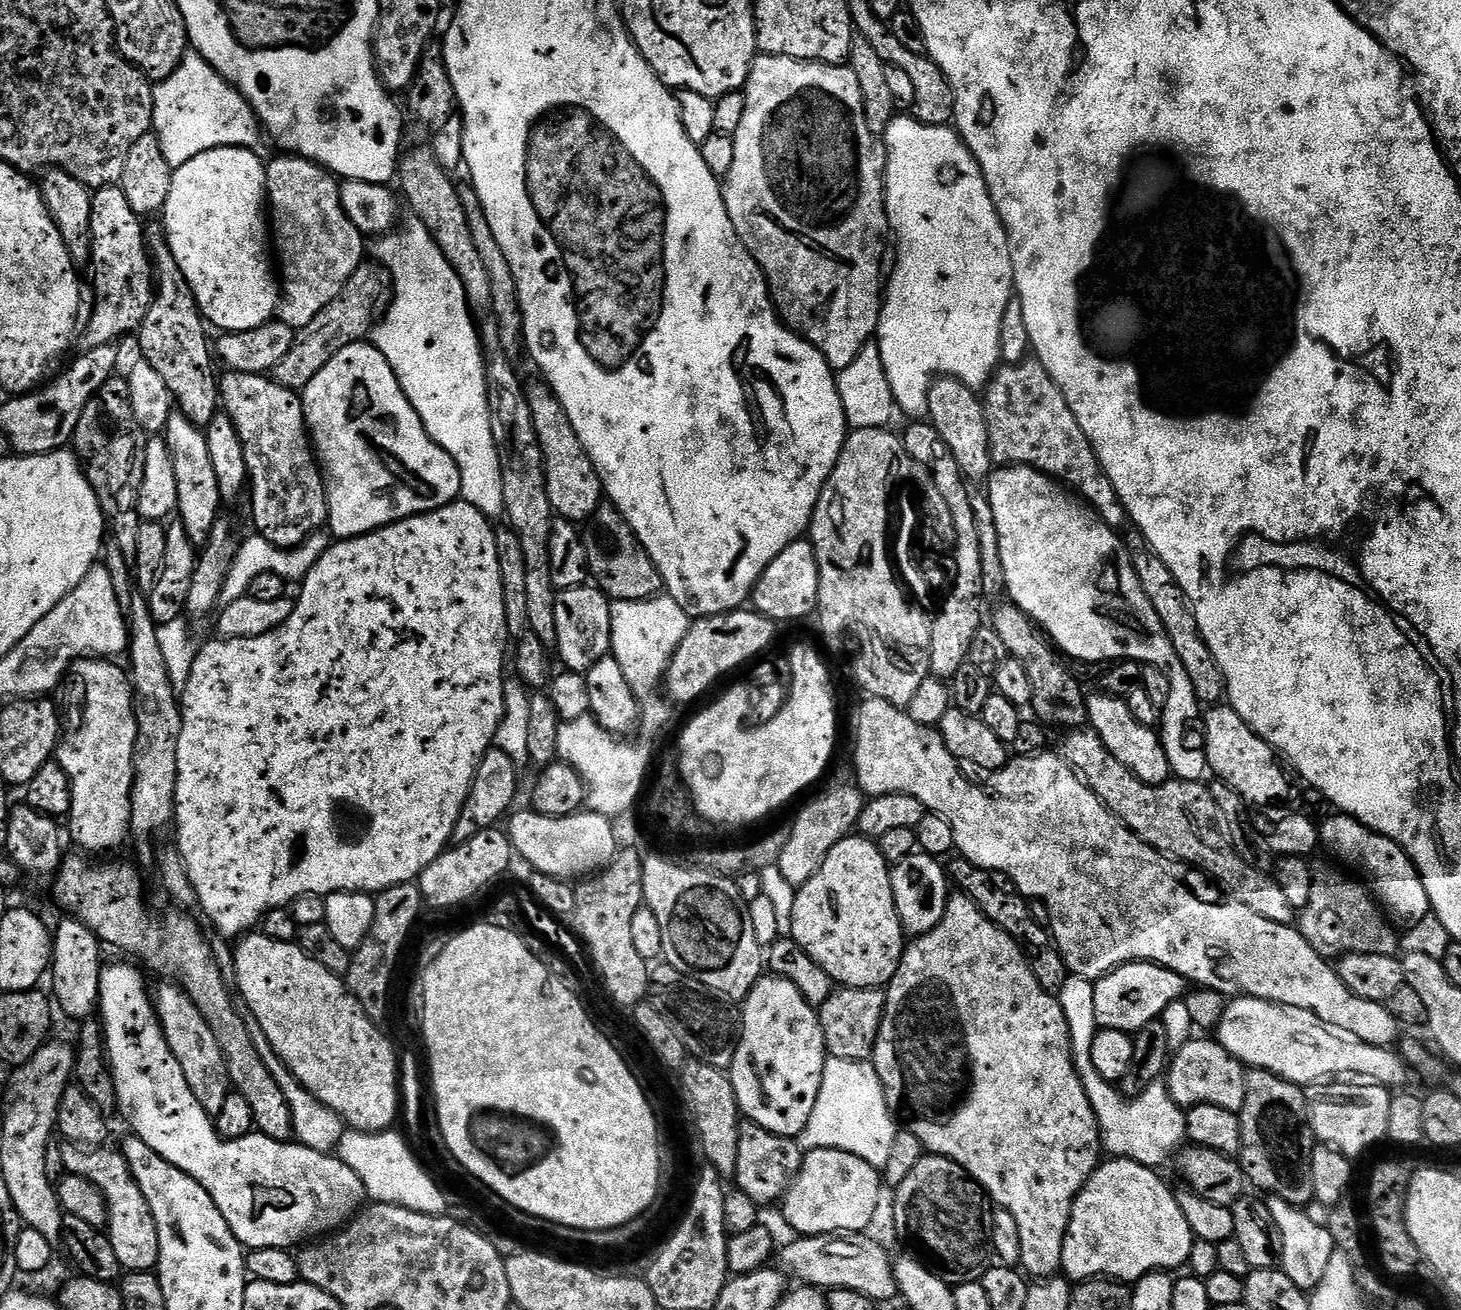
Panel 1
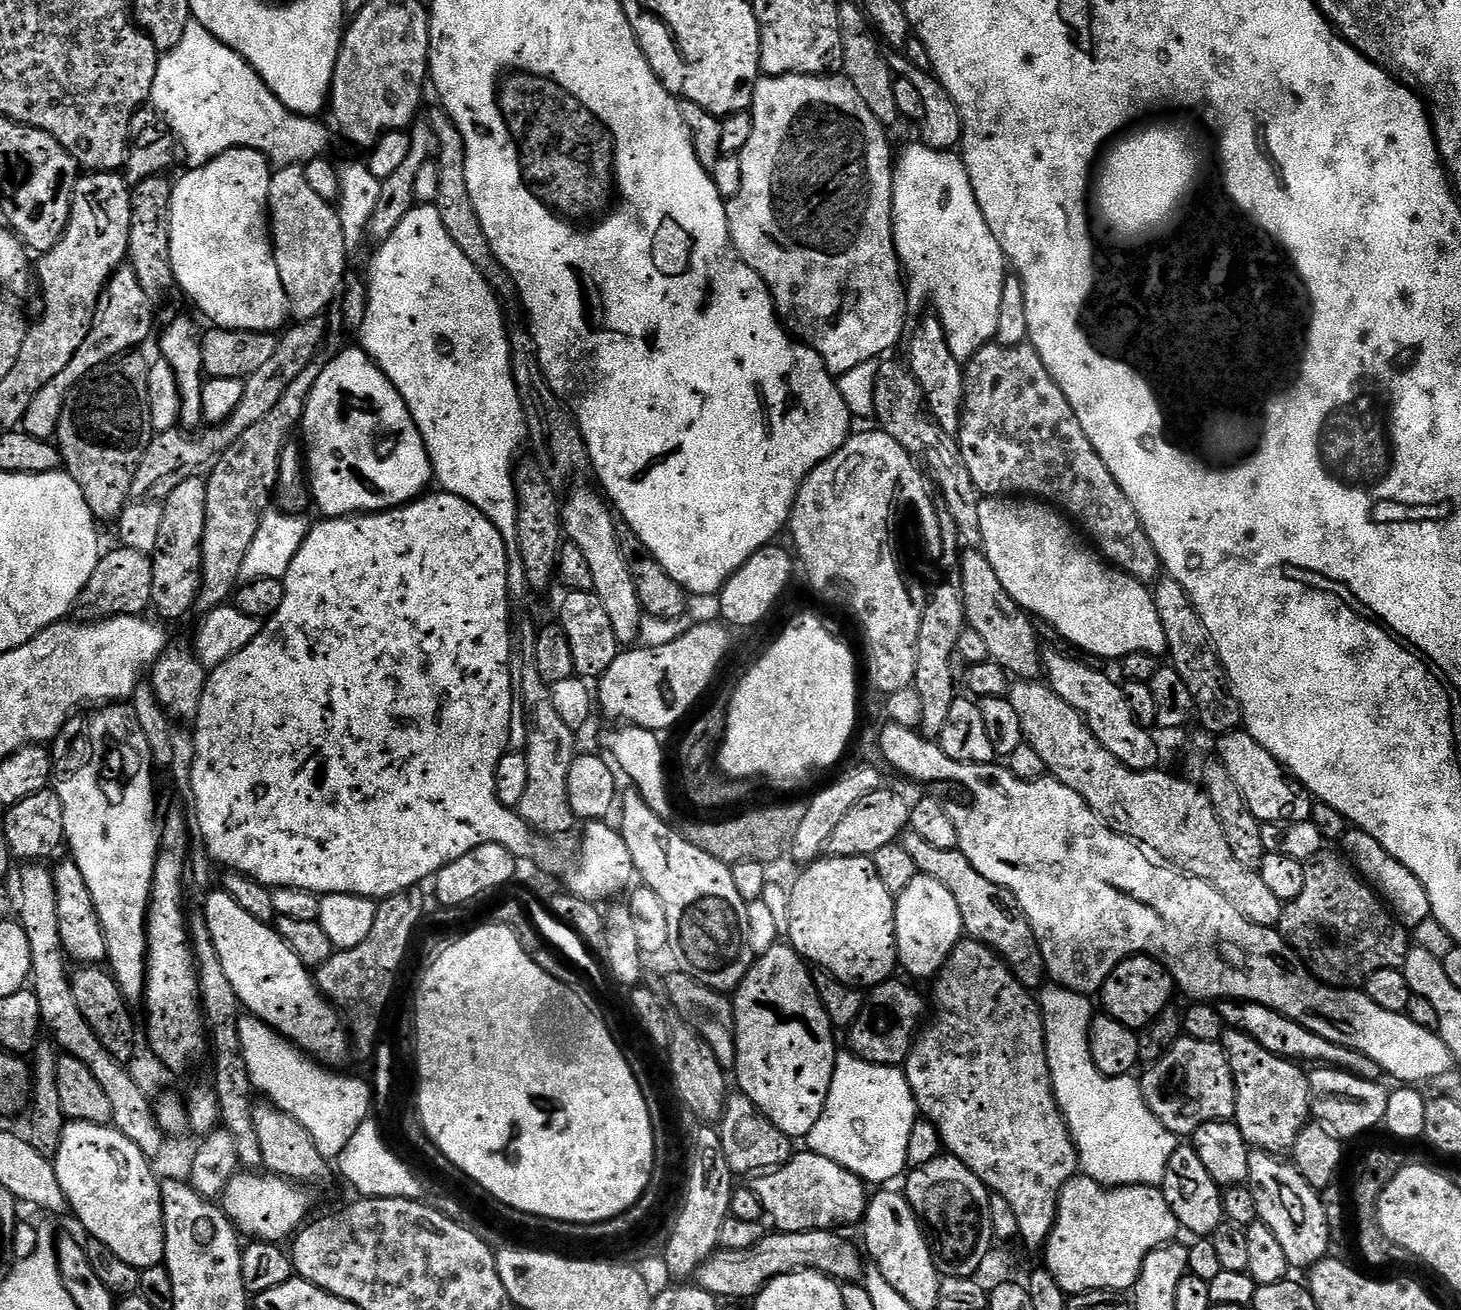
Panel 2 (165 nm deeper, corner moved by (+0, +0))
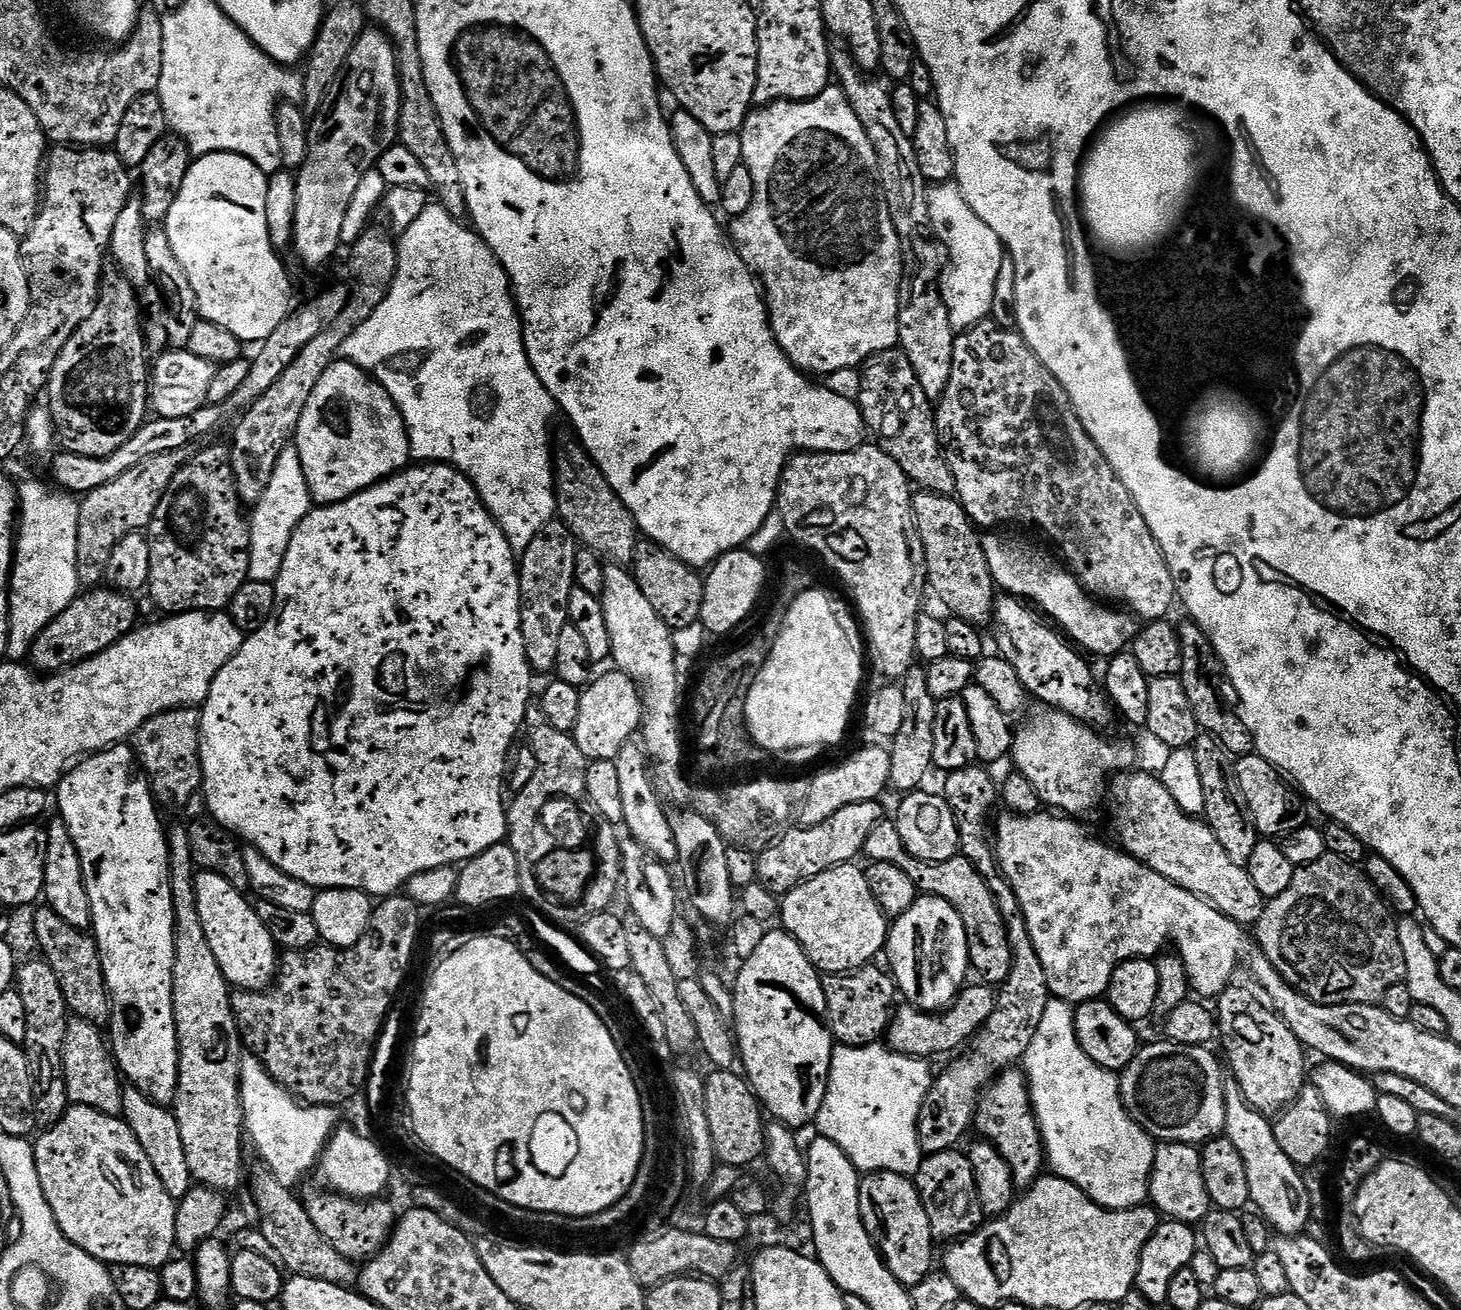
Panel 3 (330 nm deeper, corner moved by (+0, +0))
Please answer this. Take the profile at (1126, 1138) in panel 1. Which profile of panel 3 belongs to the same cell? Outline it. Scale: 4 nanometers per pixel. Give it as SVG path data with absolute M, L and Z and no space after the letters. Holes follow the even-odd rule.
M1049 999L1046 1010L1042 1013L1042 1023L1039 1024L1037 1032L1034 1033L1034 1038L1030 1041L1030 1050L1026 1050L1022 1061L1022 1071L1028 1077L1028 1093L1032 1099L1032 1110L1036 1113L1036 1125L1040 1127L1040 1139L1044 1145L1047 1167L1055 1175L1074 1182L1074 1186L1078 1186L1092 1201L1104 1208L1127 1210L1141 1207L1149 1199L1148 1183L1152 1177L1152 1167L1154 1166L1154 1158L1158 1147L1157 1141L1153 1140L1142 1126L1136 1124L1131 1111L1125 1108L1124 1100L1120 1096L1120 1076L1117 1073L1109 1072L1107 1068L1099 1068L1086 1054L1086 1050L1082 1050L1074 1026L1075 1017L1076 1013L1073 1005L1066 1003L1064 1000Z

